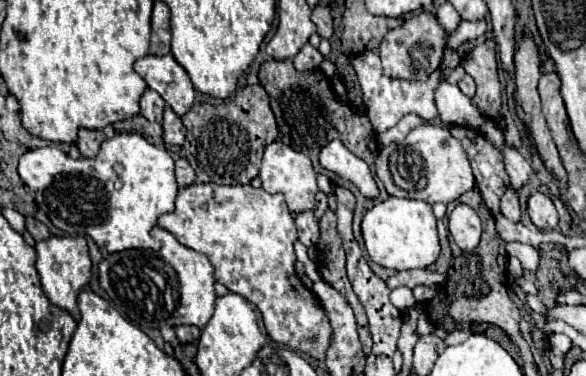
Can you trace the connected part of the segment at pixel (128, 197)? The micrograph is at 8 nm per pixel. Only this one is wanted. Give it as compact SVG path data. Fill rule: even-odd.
M118 133L114 139L106 139L96 159L72 159L56 145L26 151L20 157L18 173L24 185L30 189L34 201L38 203L38 209L42 209L58 229L70 235L90 235L98 243L98 247L108 253L124 249L158 251L160 243L152 239L150 231L162 213L174 211L178 193L172 157L164 147L150 145L138 133Z

